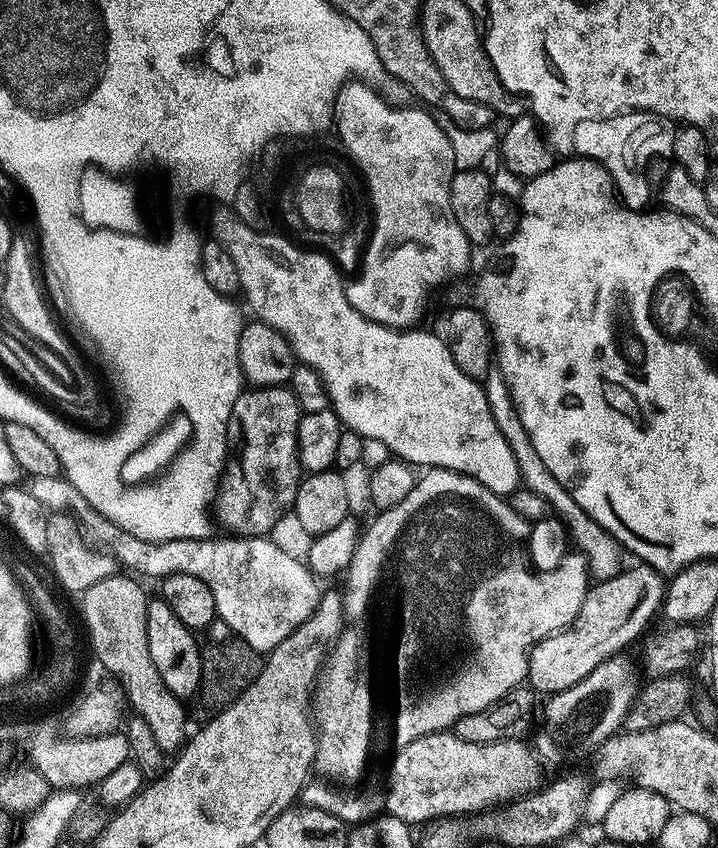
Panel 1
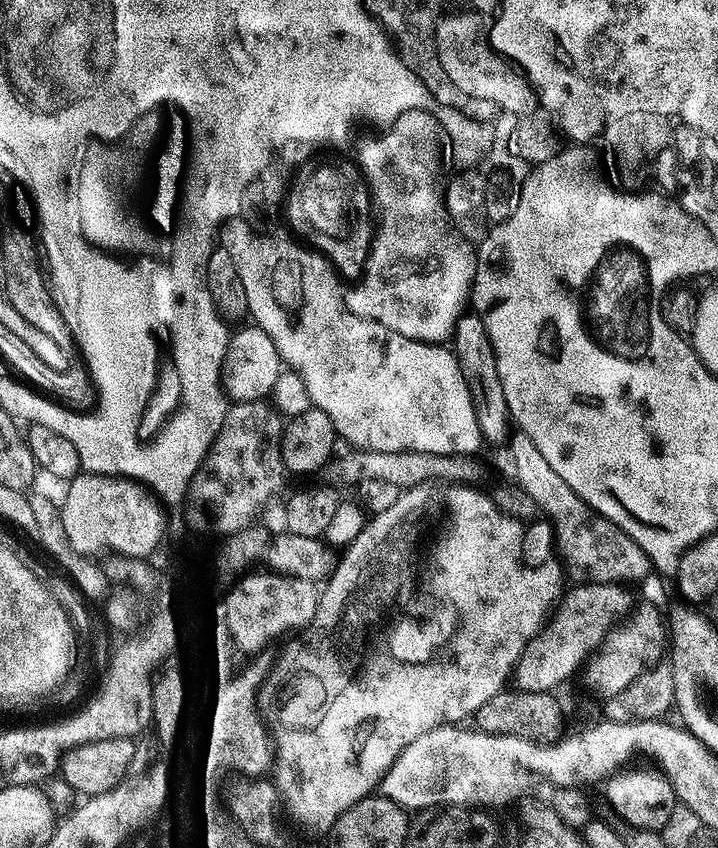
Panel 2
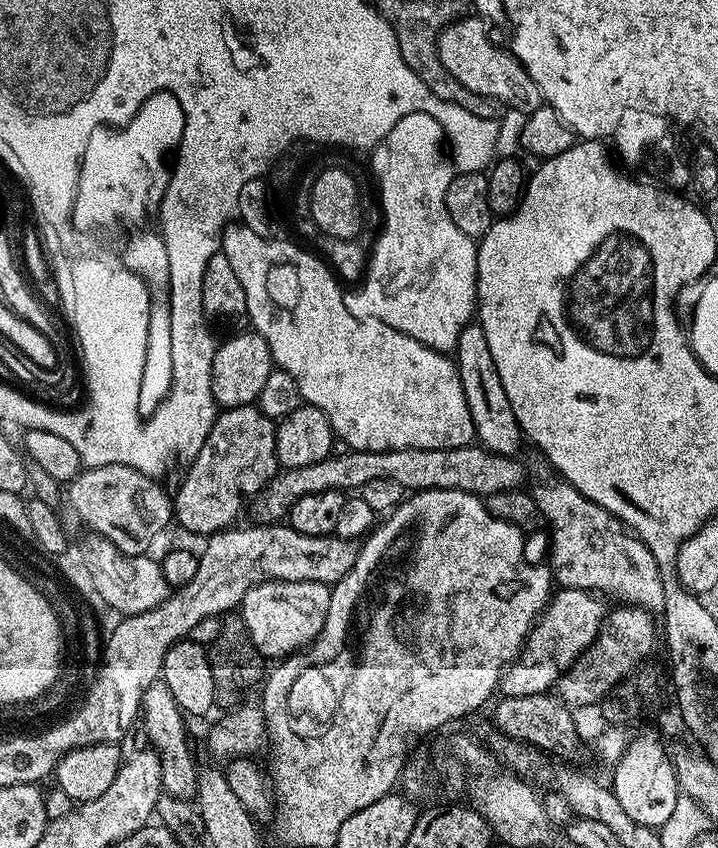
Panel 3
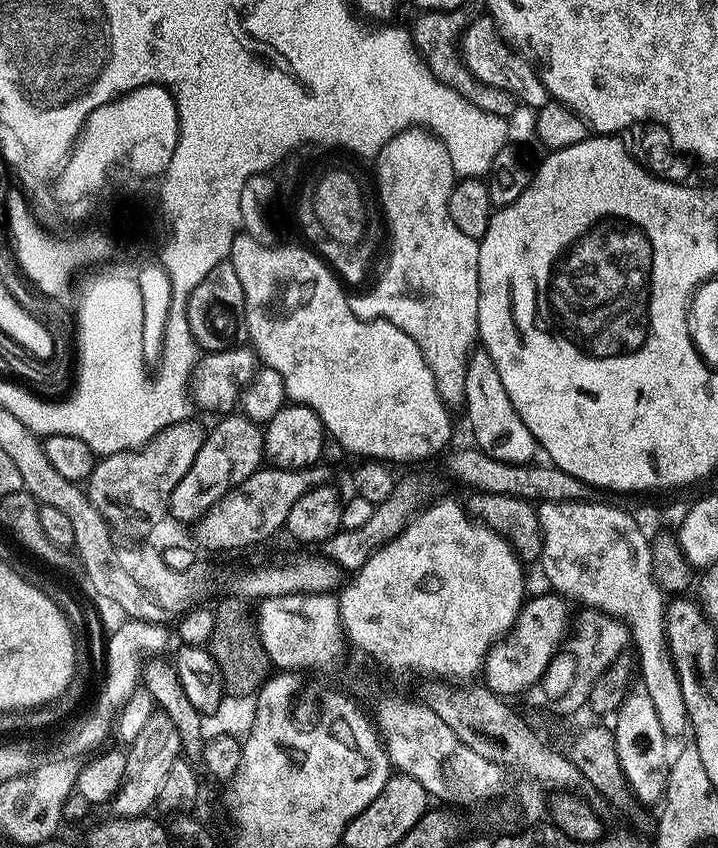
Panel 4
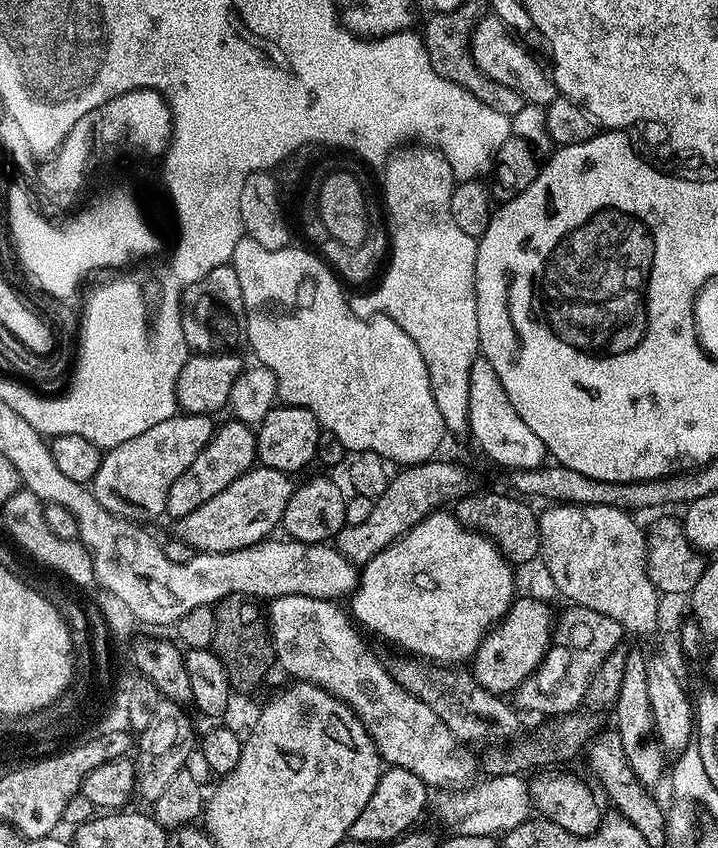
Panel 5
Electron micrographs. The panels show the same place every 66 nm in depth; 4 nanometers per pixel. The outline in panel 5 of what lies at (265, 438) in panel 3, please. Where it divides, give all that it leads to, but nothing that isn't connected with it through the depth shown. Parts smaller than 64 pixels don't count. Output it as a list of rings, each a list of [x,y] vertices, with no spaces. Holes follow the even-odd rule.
[[[232,418],[229,424],[224,424],[212,433],[212,441],[186,466],[186,470],[170,486],[170,494],[166,498],[164,507],[167,515],[179,518],[197,510],[204,502],[210,501],[216,494],[226,490],[240,475],[246,474],[257,463],[256,458],[256,432],[253,425],[244,424],[242,421]]]

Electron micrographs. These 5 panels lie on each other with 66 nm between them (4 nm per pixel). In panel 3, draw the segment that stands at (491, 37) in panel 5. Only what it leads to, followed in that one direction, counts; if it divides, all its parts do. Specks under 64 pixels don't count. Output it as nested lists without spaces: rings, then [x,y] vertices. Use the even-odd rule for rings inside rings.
[[[465,15],[451,21],[438,37],[440,65],[466,90],[499,102],[522,113],[533,112],[542,106],[542,97],[534,78],[516,61],[507,47],[495,44],[484,29],[485,21],[479,15]]]

